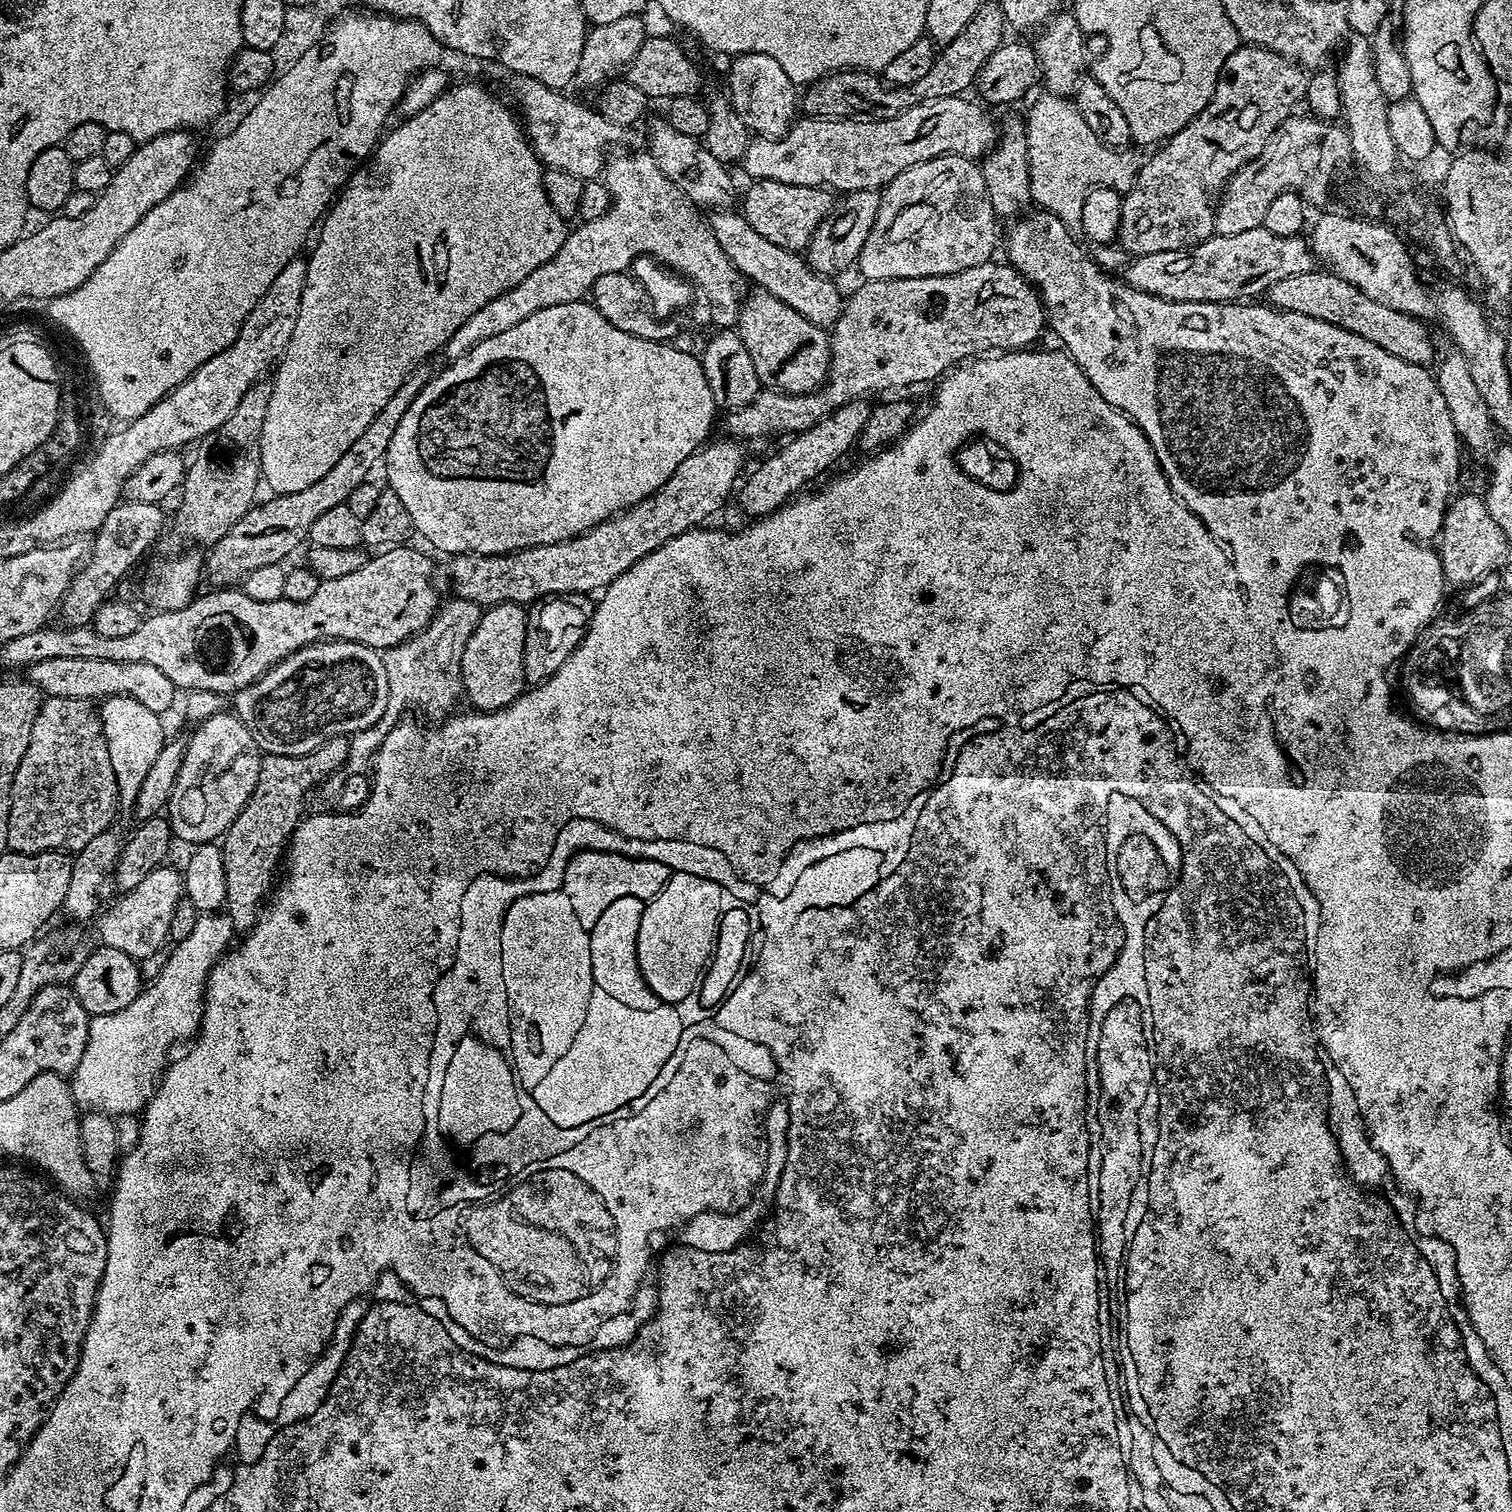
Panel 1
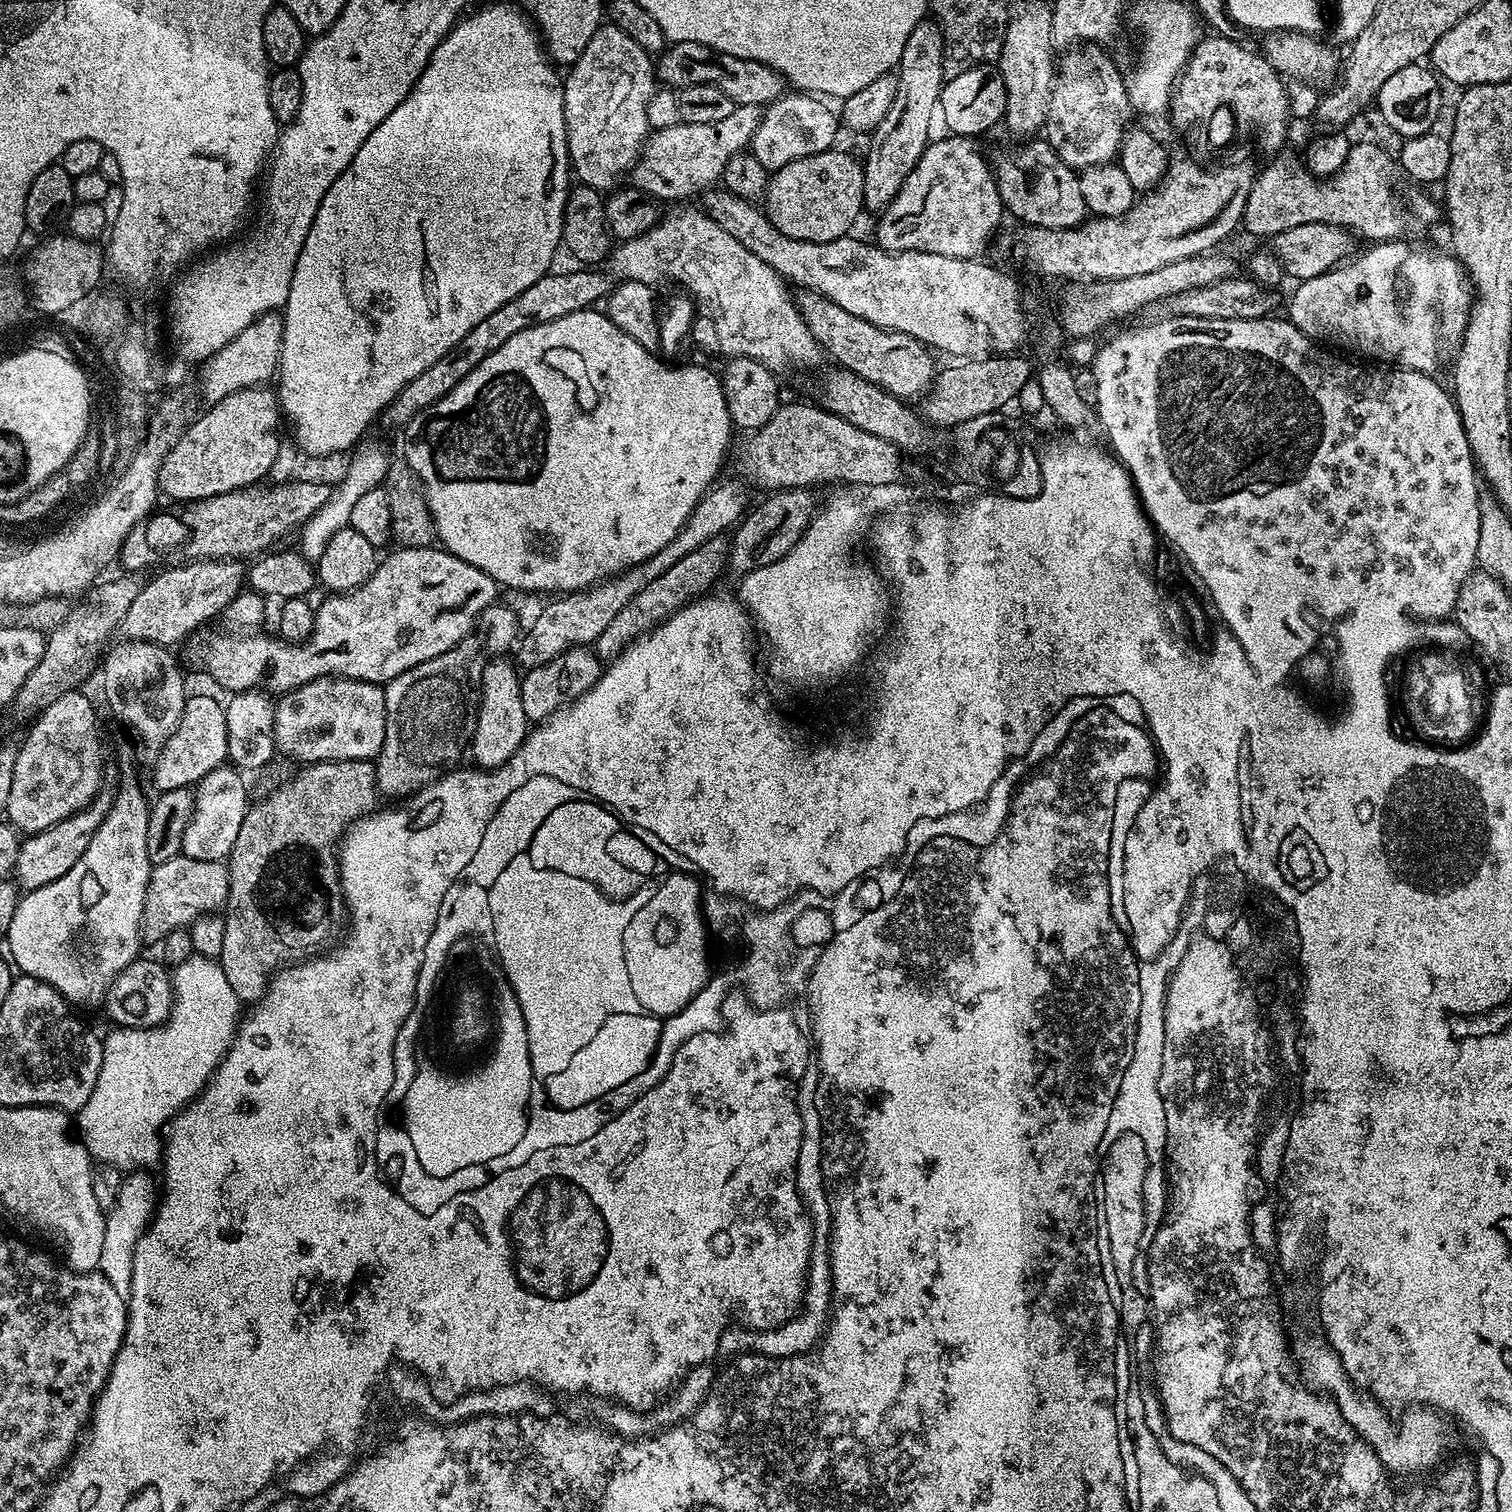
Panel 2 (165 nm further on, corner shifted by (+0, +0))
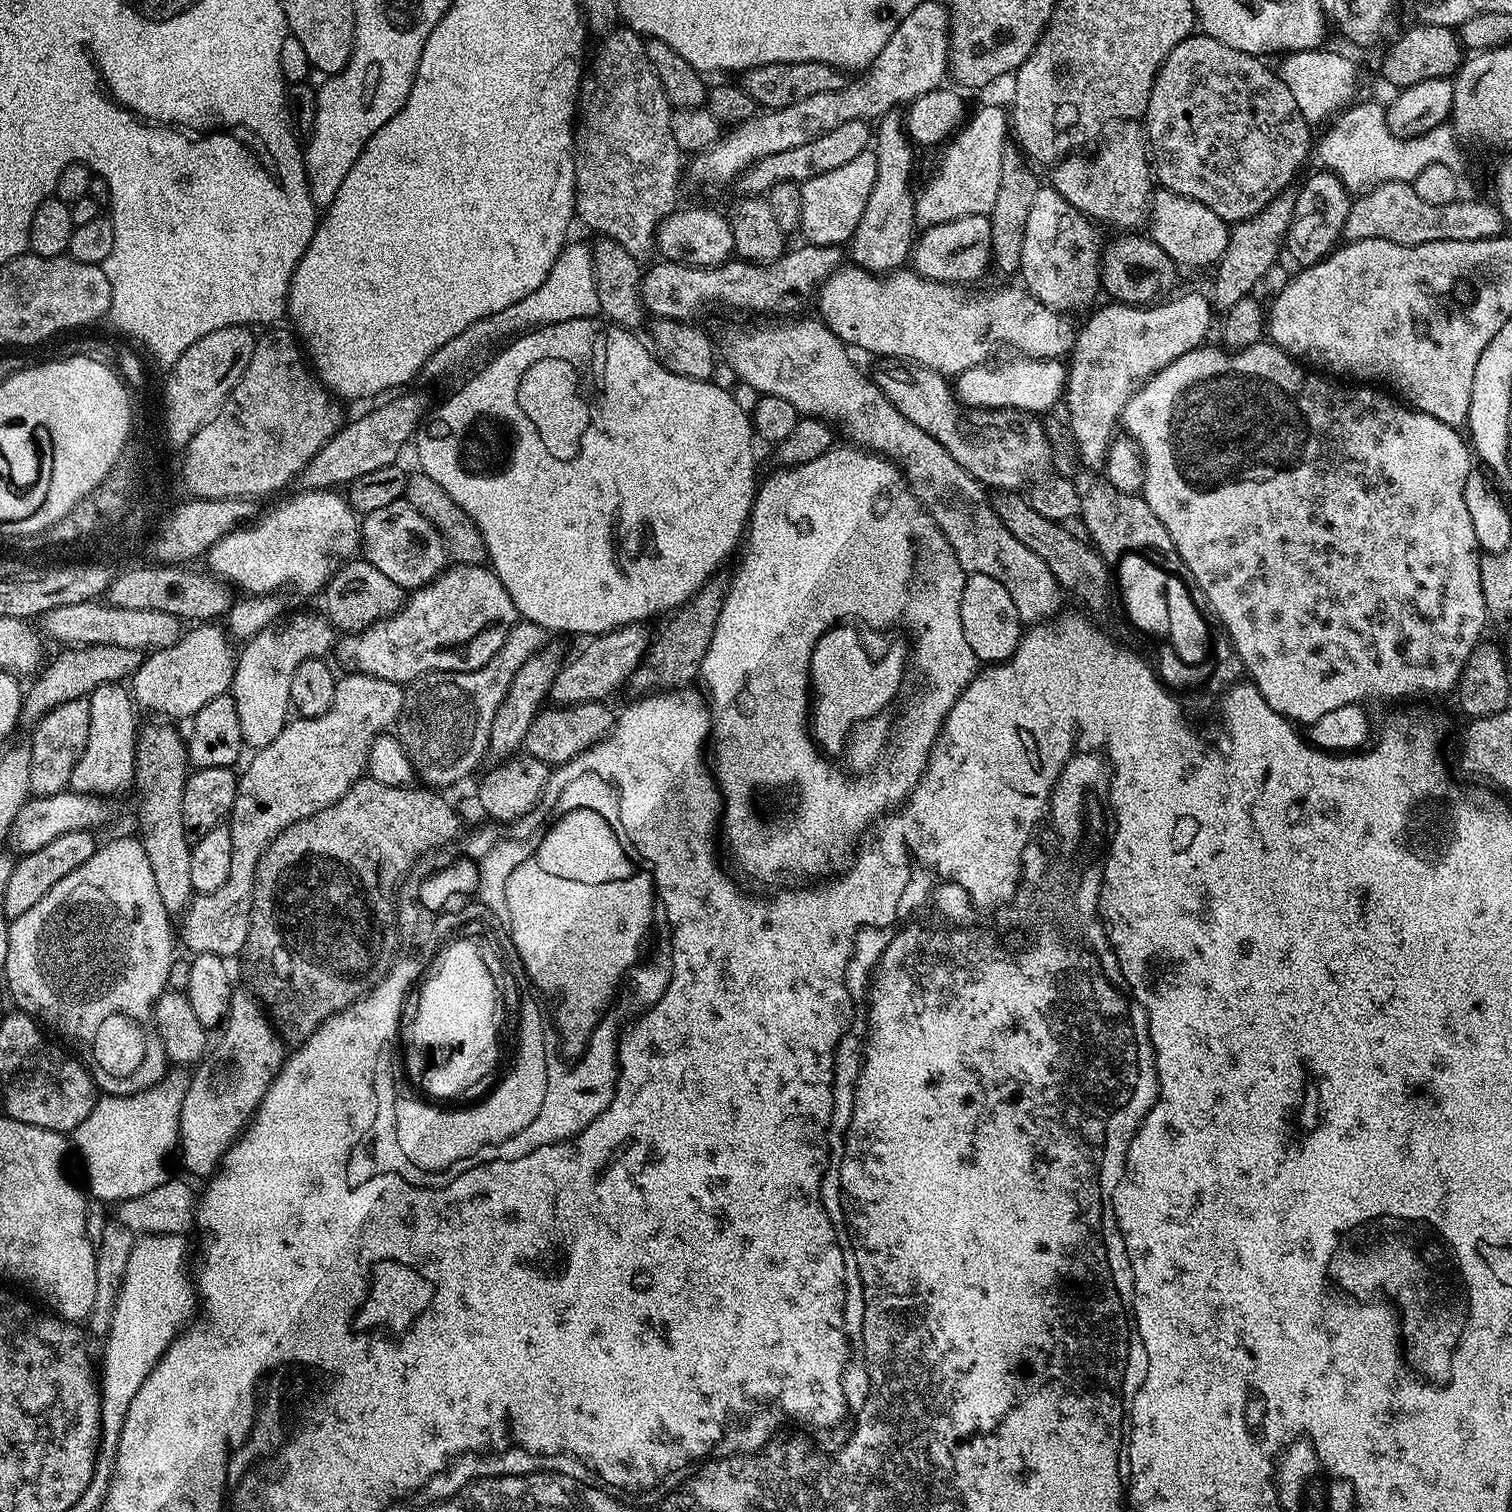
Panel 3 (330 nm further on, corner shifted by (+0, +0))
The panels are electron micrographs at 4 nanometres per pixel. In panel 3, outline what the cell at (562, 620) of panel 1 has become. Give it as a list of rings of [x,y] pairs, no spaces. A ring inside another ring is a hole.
[[[596,700],[564,707],[545,707],[536,713],[530,730],[526,730],[523,751],[549,766],[559,766],[570,762],[578,754],[582,754],[587,748],[604,739],[608,731],[612,729],[612,725],[616,723],[617,713],[611,712],[607,706],[607,703]]]

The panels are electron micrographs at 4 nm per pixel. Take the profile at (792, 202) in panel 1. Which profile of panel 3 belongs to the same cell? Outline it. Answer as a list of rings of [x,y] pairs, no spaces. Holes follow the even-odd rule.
[[[866,150],[858,154],[854,162],[846,162],[846,166],[826,170],[826,174],[803,181],[800,184],[802,214],[799,227],[799,231],[804,232],[803,239],[809,244],[847,245],[866,210],[866,202],[870,202],[870,190],[874,190],[877,174],[875,151]]]

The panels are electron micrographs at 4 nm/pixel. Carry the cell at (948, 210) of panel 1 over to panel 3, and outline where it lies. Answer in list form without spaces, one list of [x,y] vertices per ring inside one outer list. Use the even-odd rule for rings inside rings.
[[[980,108],[973,114],[964,127],[968,129],[968,136],[959,131],[955,133],[954,142],[944,152],[936,173],[924,184],[924,189],[919,189],[915,197],[916,223],[921,229],[933,228],[935,224],[957,220],[963,216],[988,216],[992,211],[994,202],[998,198],[998,182],[1002,178],[1002,154],[1006,141],[1010,136],[1010,120],[1000,108]]]

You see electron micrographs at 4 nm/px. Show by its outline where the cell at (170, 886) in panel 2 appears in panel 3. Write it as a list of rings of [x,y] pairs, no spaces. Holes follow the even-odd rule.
[[[348,672],[337,679],[334,702],[326,714],[289,719],[278,738],[253,755],[256,757],[249,762],[248,769],[239,773],[236,804],[230,813],[230,878],[218,890],[197,895],[182,916],[184,944],[189,953],[205,952],[225,958],[243,953],[252,925],[256,867],[268,845],[290,825],[338,802],[365,775],[370,741],[387,733],[391,729],[388,727],[399,721],[403,706],[401,685],[361,672]]]

